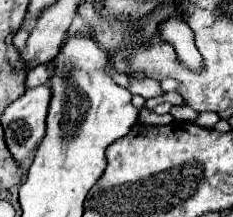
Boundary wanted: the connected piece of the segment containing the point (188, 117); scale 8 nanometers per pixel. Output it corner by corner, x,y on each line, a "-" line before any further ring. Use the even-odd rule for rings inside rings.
187,105
173,106
170,110
170,114
176,121
194,122
197,118
197,112

